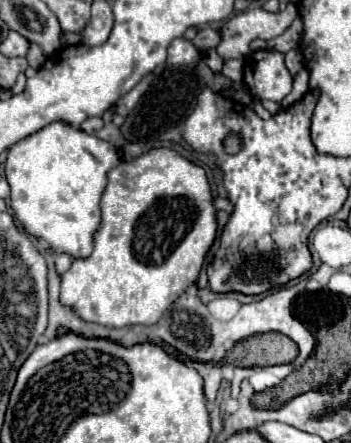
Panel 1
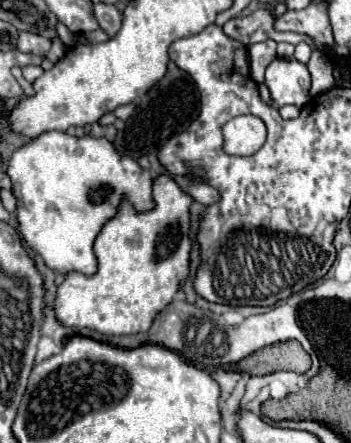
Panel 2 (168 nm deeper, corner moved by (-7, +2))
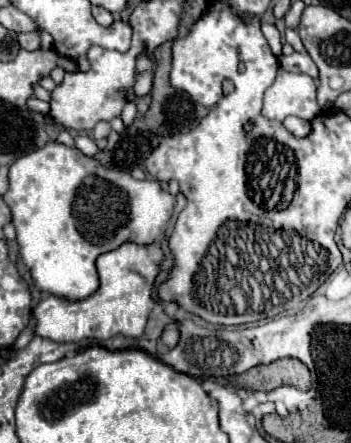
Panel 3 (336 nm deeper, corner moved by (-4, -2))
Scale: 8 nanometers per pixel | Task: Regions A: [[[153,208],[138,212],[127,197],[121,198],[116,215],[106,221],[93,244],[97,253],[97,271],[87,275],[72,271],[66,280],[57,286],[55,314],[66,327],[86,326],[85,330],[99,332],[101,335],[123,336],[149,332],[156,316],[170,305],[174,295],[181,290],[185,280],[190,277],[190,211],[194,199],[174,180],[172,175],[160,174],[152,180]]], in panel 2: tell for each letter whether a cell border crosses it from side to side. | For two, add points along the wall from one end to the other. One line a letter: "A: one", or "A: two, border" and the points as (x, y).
A: one

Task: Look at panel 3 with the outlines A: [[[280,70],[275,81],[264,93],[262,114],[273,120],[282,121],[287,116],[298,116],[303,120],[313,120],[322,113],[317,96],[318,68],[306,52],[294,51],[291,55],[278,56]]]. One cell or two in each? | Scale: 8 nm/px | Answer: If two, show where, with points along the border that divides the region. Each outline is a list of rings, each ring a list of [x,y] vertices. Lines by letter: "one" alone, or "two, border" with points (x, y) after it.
A: two, border (280, 69), (308, 74), (316, 81)

